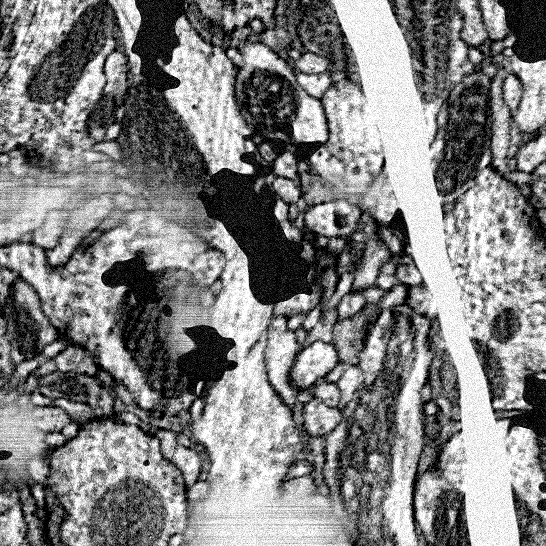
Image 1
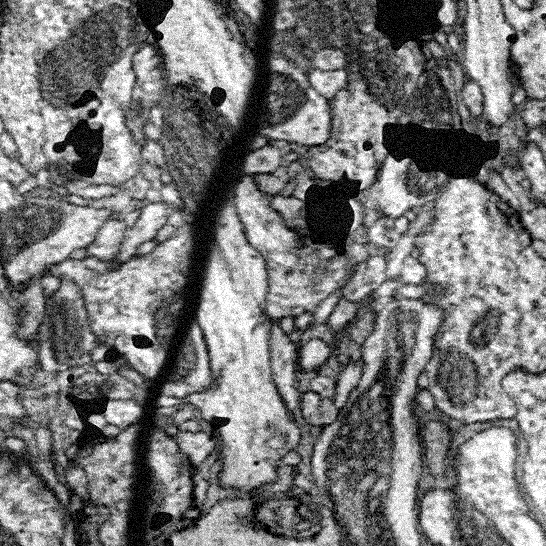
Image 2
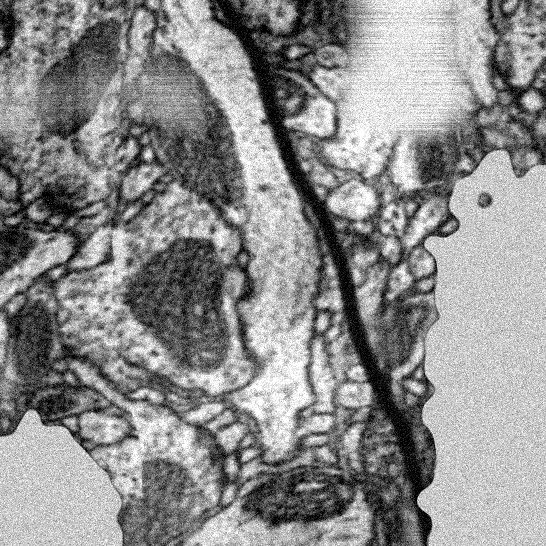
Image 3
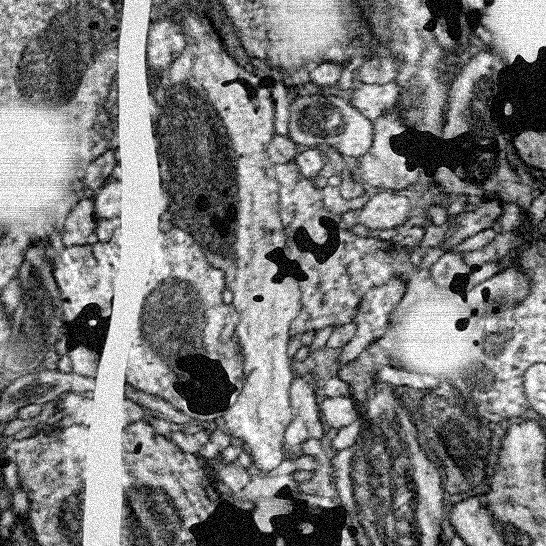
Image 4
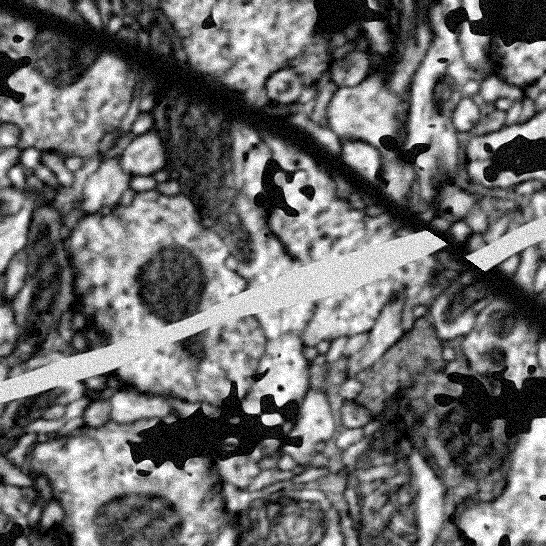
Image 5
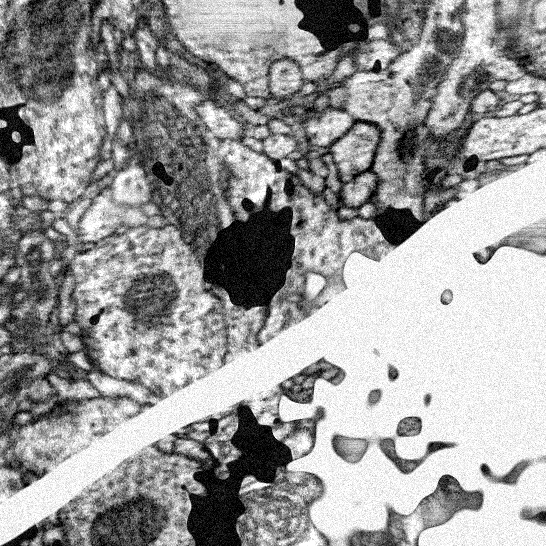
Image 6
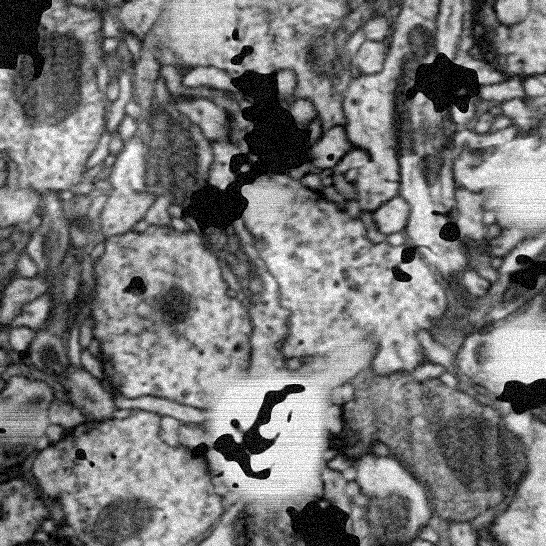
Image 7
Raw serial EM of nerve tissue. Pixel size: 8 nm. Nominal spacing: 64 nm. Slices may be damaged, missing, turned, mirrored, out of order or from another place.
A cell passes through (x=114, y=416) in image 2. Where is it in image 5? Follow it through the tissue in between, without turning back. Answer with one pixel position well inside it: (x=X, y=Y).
(x=127, y=406)

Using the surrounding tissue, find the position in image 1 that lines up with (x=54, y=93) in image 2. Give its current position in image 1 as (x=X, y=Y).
(x=35, y=95)

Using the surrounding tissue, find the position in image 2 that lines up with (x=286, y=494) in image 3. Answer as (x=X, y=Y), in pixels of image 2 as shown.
(x=255, y=513)

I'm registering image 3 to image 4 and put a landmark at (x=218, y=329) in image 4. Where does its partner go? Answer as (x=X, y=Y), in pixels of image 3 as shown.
(x=233, y=302)

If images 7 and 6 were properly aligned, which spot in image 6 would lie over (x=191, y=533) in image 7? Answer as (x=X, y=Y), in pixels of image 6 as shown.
(x=185, y=539)

